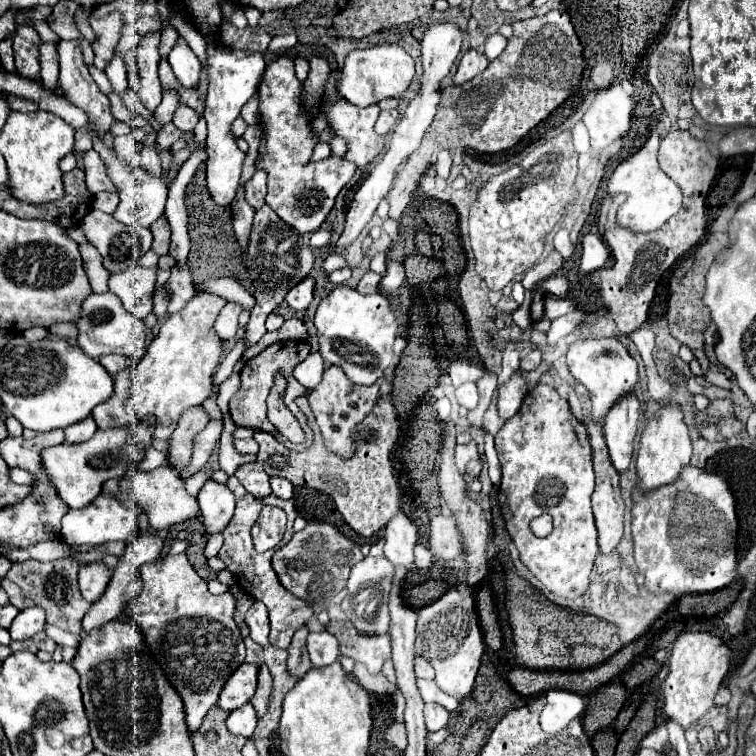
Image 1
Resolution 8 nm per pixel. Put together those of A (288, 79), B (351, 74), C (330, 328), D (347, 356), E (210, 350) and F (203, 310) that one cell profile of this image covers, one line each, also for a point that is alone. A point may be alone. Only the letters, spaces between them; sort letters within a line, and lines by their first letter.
A
B
C D
E F

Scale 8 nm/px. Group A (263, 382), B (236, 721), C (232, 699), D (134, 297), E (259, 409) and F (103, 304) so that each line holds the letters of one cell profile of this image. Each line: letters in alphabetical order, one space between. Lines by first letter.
A E
B
C
D
F

